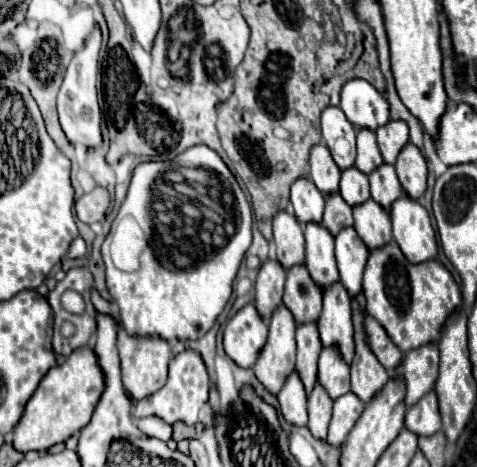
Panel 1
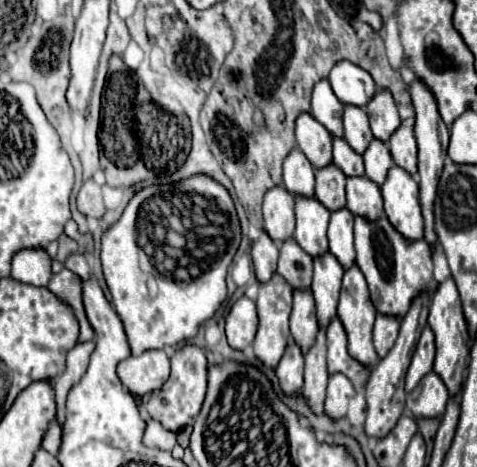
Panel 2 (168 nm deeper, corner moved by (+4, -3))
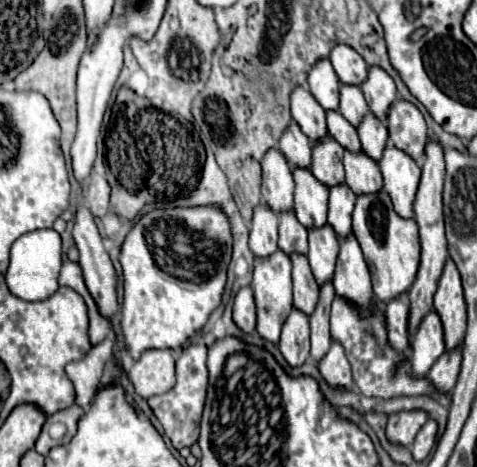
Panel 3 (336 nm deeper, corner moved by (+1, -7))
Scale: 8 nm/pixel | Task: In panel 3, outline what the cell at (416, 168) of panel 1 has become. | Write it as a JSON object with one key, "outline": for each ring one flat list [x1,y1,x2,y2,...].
{"outline":[[396,101,388,113,388,133,394,147,418,159,424,153,428,141,428,127,416,105,408,101]]}

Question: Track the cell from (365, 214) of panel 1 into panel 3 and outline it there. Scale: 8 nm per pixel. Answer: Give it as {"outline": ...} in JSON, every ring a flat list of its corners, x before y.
{"outline":[[344,151,344,171,346,171,346,185,358,197,378,193,382,189,380,167,366,153,350,155,348,151]]}

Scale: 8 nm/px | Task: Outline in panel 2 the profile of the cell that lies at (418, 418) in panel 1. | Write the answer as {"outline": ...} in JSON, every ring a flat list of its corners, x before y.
{"outline":[[435,371,427,373,421,383,415,387,415,391,407,397,407,409,413,417,441,417,445,413,445,405,449,399,449,391,435,375]]}

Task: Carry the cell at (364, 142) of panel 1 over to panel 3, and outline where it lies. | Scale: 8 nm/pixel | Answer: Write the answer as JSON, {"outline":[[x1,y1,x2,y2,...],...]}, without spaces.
{"outline":[[340,87,340,113,350,121,350,125,358,127,368,113,368,105,360,87]]}

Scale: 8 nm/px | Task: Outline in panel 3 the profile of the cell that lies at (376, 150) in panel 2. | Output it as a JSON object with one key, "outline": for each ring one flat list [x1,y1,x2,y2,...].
{"outline":[[366,115,366,119,362,119,360,127,358,127,358,137,362,143,362,151,374,159,380,161,382,153,388,145,388,129,386,129,386,121,374,119,374,115]]}

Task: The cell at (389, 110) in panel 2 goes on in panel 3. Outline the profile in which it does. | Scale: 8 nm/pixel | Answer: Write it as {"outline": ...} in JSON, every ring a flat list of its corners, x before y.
{"outline":[[372,67,366,83,362,83,360,89,362,89,362,93,366,97,366,103,368,103,370,111,374,113,374,117,386,119,388,111,390,111,390,105,398,97,396,85,390,79,390,75,386,75,386,71,382,71,380,67]]}

